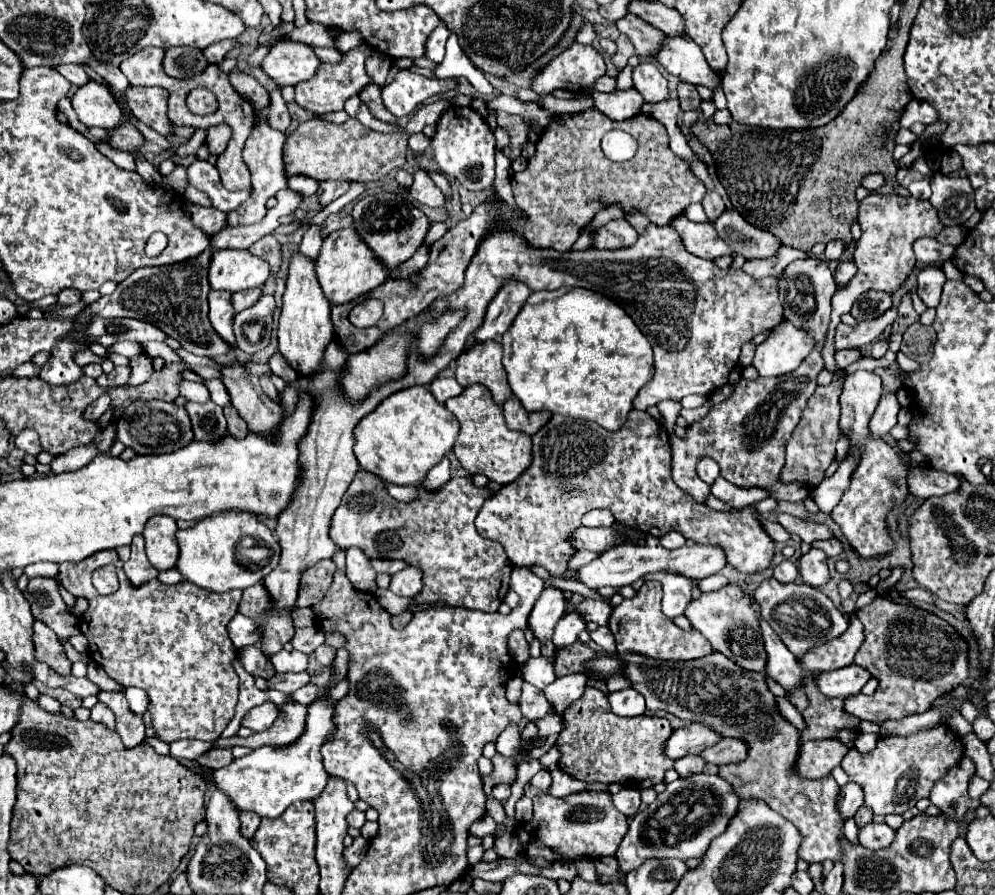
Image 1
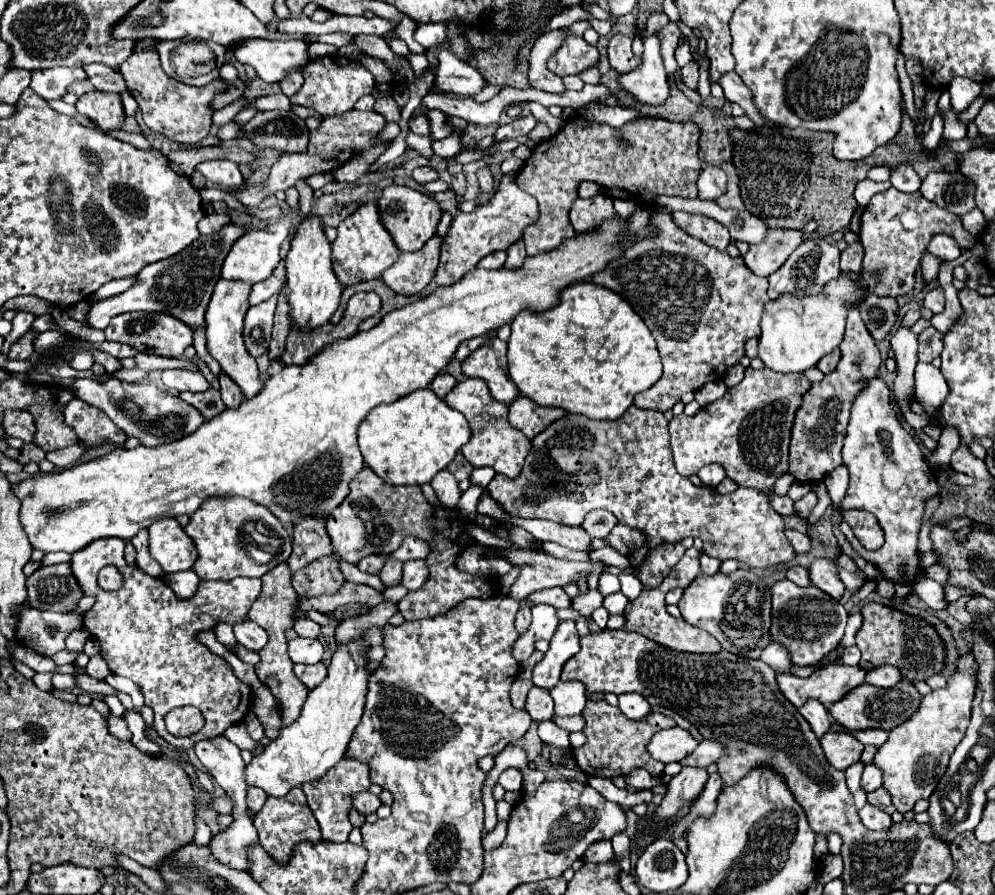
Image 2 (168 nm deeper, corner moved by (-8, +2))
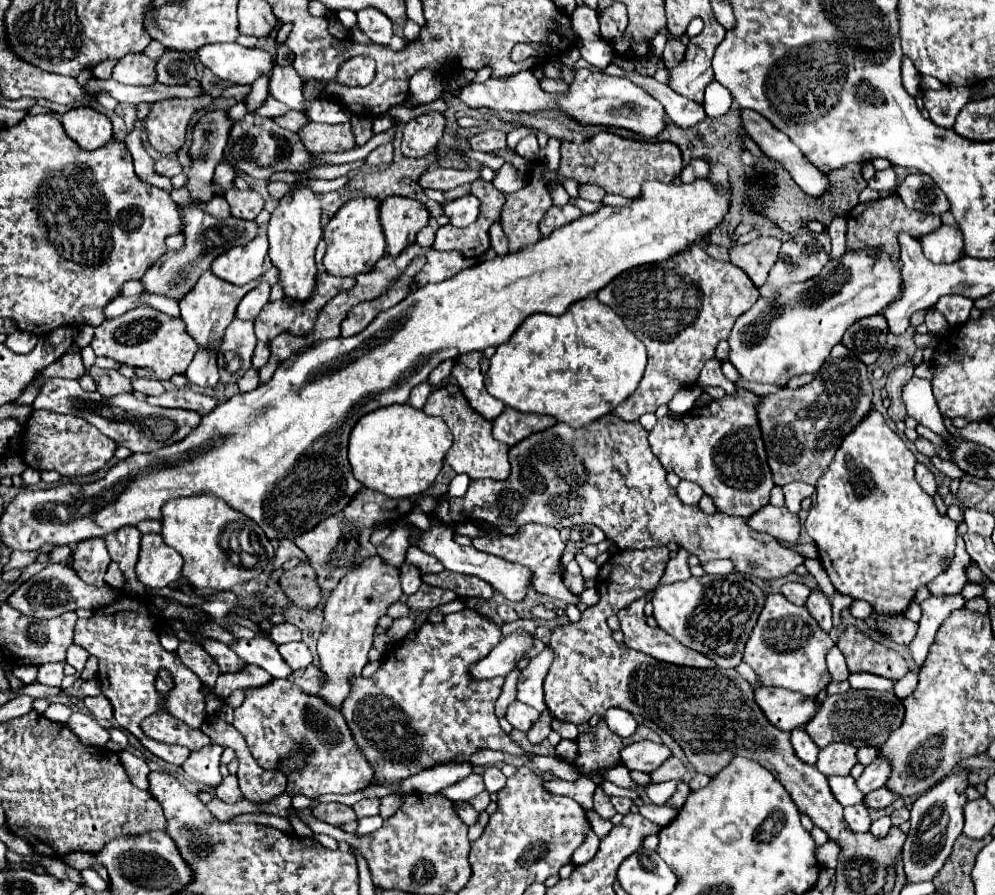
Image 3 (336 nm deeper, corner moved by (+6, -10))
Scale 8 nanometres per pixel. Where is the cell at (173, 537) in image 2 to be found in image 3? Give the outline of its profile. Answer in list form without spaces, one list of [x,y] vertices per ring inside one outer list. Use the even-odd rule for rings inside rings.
[[[144,534],[140,546],[140,558],[136,564],[138,580],[154,590],[166,588],[182,574],[182,556],[164,544],[160,534]]]

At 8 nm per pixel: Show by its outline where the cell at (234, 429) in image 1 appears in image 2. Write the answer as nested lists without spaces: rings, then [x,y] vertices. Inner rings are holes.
[[[222,374],[218,380],[220,380],[220,392],[222,392],[224,404],[226,404],[228,408],[238,408],[238,404],[242,402],[242,392],[240,392],[240,388],[238,388],[226,374]]]

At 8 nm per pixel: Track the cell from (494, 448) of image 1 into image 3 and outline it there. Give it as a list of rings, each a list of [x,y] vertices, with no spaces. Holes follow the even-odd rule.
[[[444,386],[444,388],[434,388],[432,396],[428,396],[428,402],[422,408],[428,416],[440,416],[452,436],[454,444],[446,452],[446,462],[458,472],[458,474],[468,474],[472,480],[476,478],[492,478],[492,480],[504,480],[510,476],[510,462],[508,462],[508,446],[500,444],[498,440],[492,438],[492,422],[484,420],[478,412],[474,412],[464,398],[462,390],[458,386]]]

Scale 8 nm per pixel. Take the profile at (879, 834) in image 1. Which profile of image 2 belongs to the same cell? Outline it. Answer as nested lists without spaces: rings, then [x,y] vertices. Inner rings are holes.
[[[866,804],[862,810],[860,810],[860,820],[862,824],[868,828],[868,830],[878,830],[878,832],[886,832],[890,830],[892,826],[892,818],[880,810],[880,808],[874,808],[870,804]]]

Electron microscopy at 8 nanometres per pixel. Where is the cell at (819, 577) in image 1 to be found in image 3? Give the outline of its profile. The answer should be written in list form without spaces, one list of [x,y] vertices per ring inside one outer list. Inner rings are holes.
[[[814,590],[810,594],[806,608],[814,616],[814,620],[820,624],[820,630],[824,630],[824,632],[832,630],[832,606],[822,590]]]

